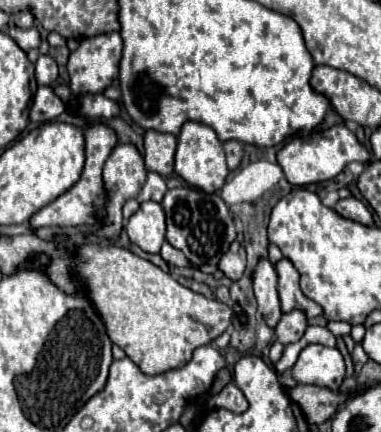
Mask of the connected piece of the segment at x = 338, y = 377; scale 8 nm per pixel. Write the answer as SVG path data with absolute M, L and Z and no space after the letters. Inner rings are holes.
M309 344L301 350L295 366L293 378L299 384L325 386L329 390L339 390L345 378L343 356L337 348L327 348L323 344Z

